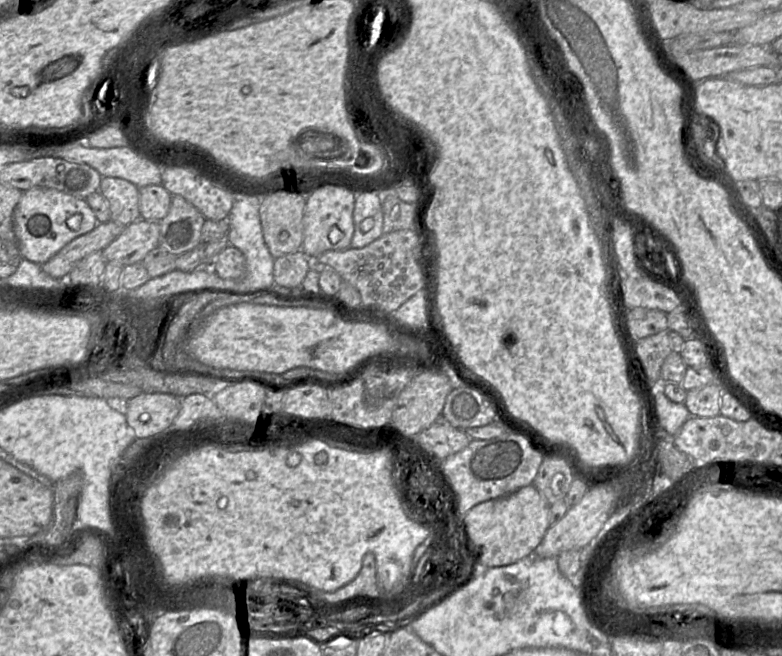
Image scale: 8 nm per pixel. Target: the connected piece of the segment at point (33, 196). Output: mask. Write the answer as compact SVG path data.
M48 187L22 191L13 212L13 231L22 258L42 265L74 238L90 232L98 224L85 198Z

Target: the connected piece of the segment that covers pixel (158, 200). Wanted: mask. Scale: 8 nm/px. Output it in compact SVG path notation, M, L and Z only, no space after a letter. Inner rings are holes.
M150 184L139 188L140 218L160 221L168 213L172 195L162 184Z

